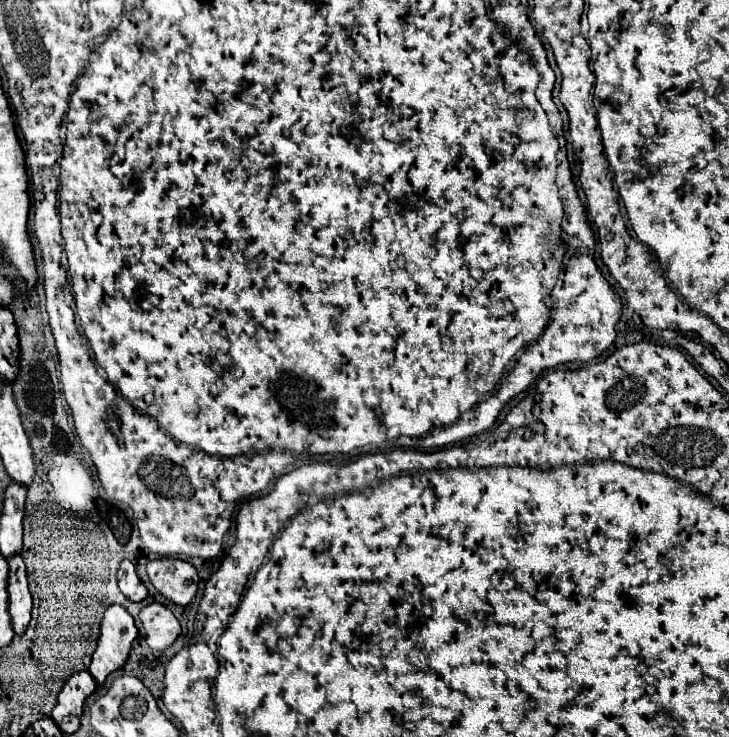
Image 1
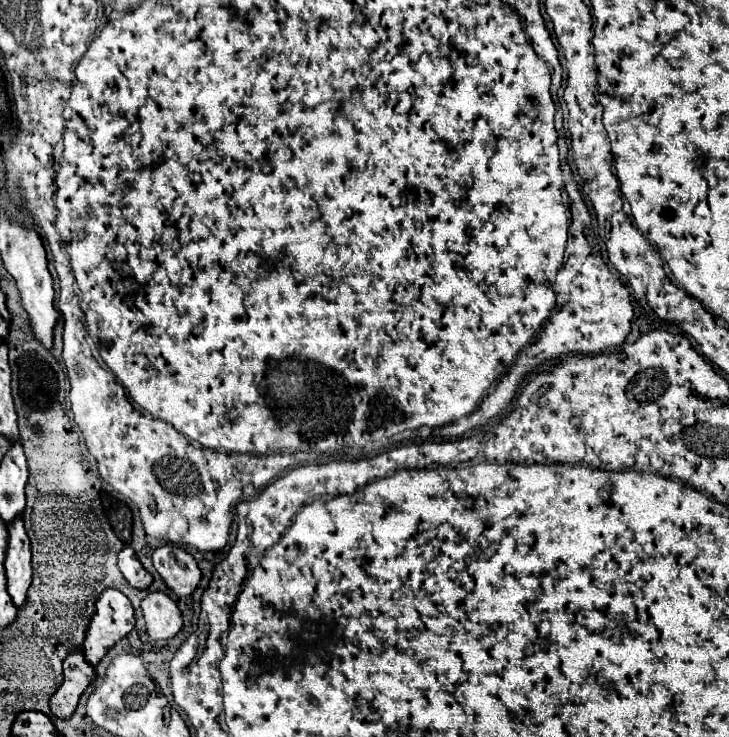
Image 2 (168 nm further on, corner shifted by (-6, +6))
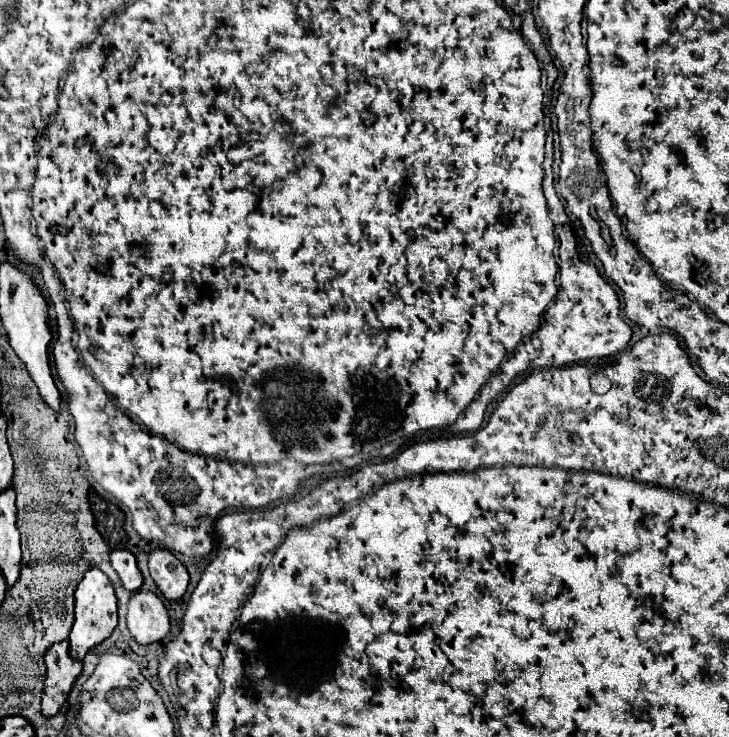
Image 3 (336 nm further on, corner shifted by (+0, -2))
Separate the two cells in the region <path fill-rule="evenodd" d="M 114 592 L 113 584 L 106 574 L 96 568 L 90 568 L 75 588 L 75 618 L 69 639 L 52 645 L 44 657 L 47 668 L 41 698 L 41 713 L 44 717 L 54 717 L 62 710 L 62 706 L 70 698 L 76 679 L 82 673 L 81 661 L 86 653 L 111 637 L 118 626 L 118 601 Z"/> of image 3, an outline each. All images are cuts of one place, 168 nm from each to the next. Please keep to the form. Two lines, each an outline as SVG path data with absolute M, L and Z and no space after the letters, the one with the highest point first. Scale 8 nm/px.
M90 568L75 588L75 618L67 639L70 656L74 659L82 661L86 653L114 633L118 626L118 601L114 592L106 574L96 568Z
M68 641L55 643L46 651L46 677L41 698L41 713L44 717L54 717L62 710L70 692L80 677L83 665L70 656Z

